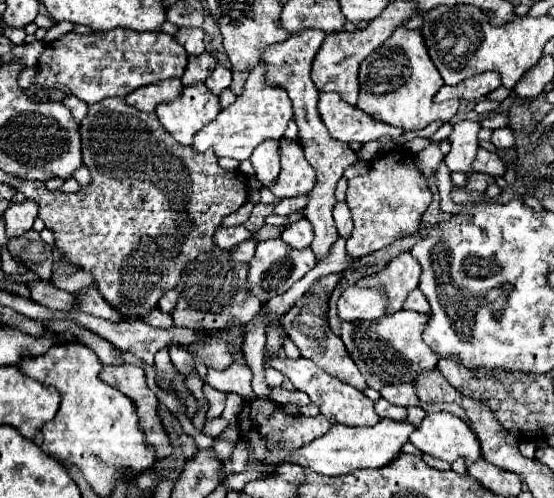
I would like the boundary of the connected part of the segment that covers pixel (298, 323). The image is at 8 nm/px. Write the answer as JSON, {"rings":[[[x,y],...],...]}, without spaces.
{"rings":[[[326,275],[326,277],[320,277],[296,303],[294,307],[284,315],[282,319],[282,325],[288,333],[288,337],[296,343],[296,347],[300,349],[302,357],[304,359],[310,359],[314,361],[320,369],[324,369],[326,373],[330,373],[332,377],[338,377],[340,381],[364,391],[368,385],[366,385],[366,379],[362,377],[360,369],[354,365],[350,353],[346,351],[342,339],[338,335],[334,335],[328,327],[328,319],[326,319],[326,311],[328,311],[328,299],[330,299],[330,293],[334,291],[336,283],[340,281],[340,275]]]}

